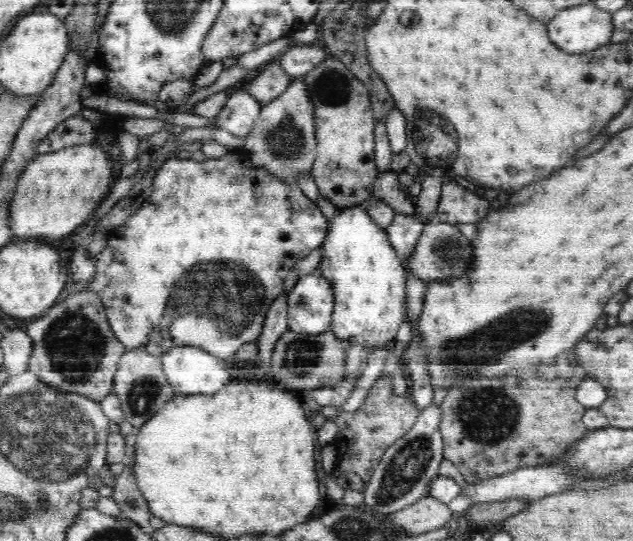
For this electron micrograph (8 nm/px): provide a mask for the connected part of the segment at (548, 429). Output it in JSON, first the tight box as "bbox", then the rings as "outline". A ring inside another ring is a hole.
{"bbox":[440,350,587,484],"outline":[[[568,350],[561,352],[553,363],[513,368],[508,376],[503,372],[493,377],[463,377],[462,380],[455,380],[440,406],[444,459],[458,467],[467,483],[478,484],[501,478],[520,468],[542,466],[564,458],[585,438],[587,428],[583,425],[582,417],[587,409],[579,404],[575,392],[585,382],[586,376],[586,368]]]}

